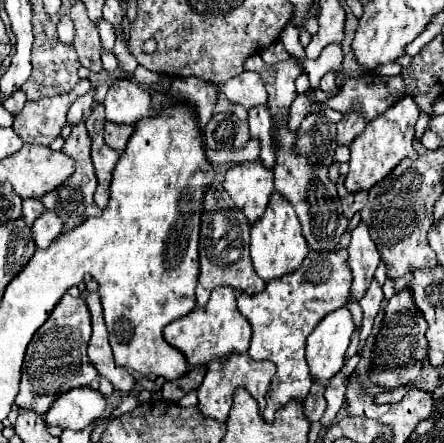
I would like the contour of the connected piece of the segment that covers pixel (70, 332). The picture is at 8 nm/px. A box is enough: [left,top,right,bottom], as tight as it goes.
[16,293,98,415]

